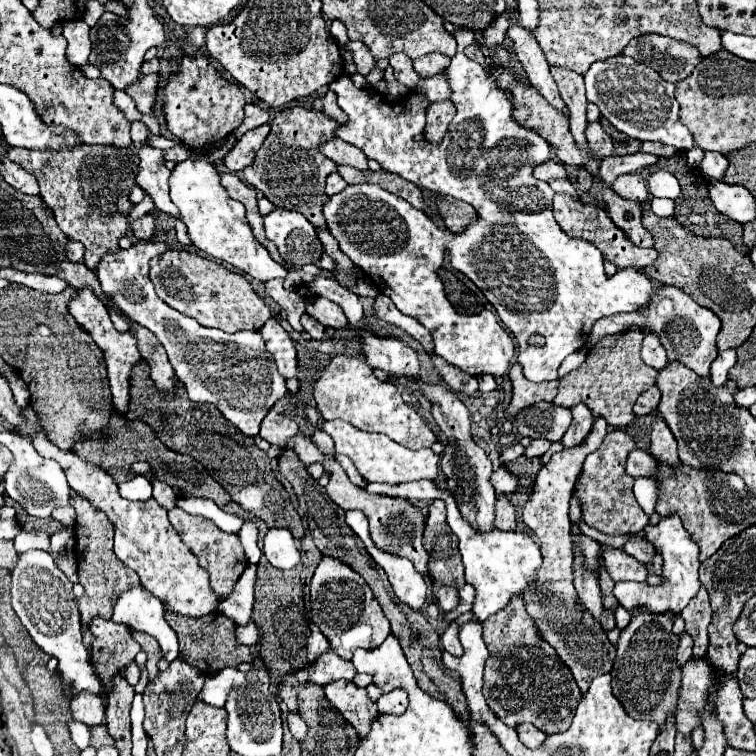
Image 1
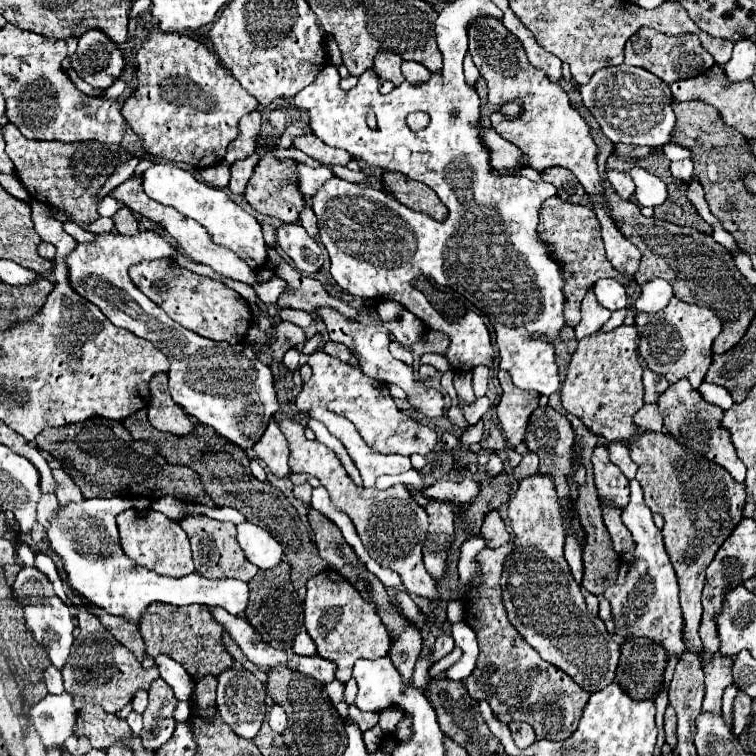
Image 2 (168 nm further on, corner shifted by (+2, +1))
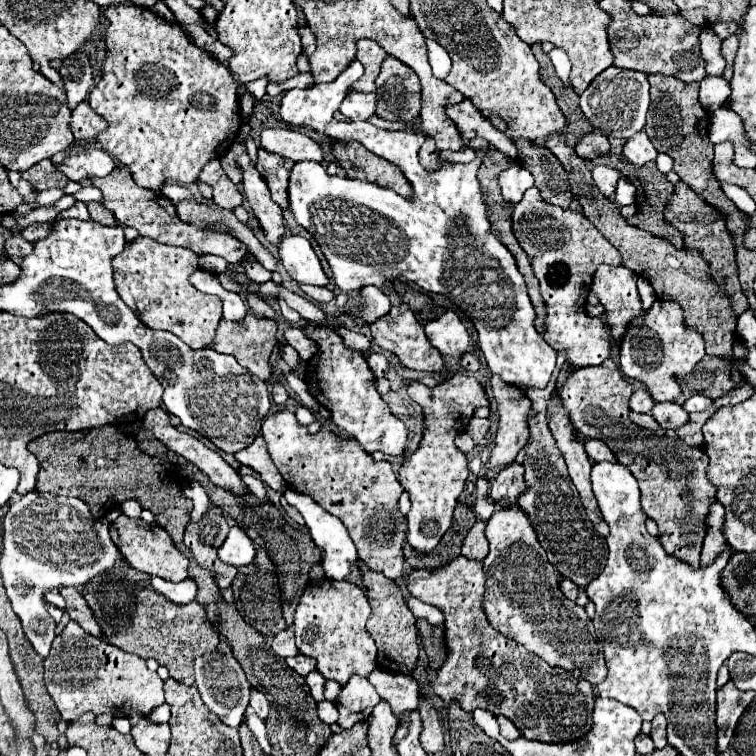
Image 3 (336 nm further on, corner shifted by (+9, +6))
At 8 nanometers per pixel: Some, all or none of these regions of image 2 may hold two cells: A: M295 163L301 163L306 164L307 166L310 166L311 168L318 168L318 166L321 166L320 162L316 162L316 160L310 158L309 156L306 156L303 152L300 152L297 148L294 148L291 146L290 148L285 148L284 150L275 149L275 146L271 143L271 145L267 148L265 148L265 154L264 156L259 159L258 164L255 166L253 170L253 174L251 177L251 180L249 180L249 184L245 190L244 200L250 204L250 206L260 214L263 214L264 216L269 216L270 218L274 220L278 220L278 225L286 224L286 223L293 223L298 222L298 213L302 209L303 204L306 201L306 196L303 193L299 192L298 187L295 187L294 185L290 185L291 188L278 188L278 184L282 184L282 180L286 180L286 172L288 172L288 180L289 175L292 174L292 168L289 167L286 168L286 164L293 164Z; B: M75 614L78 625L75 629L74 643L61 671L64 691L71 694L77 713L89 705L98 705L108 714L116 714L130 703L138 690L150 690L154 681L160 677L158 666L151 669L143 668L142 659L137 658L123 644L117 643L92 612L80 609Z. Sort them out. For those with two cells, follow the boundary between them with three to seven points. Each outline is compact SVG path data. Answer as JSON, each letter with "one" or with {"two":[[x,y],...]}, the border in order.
{"A":{"two":[[275,149],[274,155],[277,158],[290,158],[293,161]]},"B":"one"}

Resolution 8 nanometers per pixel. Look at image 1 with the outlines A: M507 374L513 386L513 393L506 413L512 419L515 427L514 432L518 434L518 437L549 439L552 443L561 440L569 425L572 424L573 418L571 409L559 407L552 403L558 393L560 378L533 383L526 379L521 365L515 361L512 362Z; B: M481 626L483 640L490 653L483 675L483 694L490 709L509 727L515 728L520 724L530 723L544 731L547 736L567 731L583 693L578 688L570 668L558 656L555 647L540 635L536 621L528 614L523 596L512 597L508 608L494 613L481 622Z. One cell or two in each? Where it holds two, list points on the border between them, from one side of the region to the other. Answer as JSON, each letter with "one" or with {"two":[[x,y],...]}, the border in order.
{"A":{"two":[[551,403],[548,401],[532,403],[522,408],[512,419]]},"B":"one"}

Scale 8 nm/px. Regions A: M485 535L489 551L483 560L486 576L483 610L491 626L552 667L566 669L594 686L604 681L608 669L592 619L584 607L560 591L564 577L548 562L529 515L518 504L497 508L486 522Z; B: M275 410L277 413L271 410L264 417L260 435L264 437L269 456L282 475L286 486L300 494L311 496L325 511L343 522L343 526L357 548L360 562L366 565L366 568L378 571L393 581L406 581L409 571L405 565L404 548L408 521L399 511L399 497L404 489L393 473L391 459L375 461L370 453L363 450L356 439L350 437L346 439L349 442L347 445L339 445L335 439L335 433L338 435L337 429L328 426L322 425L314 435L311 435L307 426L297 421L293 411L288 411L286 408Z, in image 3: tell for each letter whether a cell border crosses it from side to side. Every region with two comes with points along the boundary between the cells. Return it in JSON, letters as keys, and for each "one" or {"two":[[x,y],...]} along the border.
{"A":"one","B":"one"}

